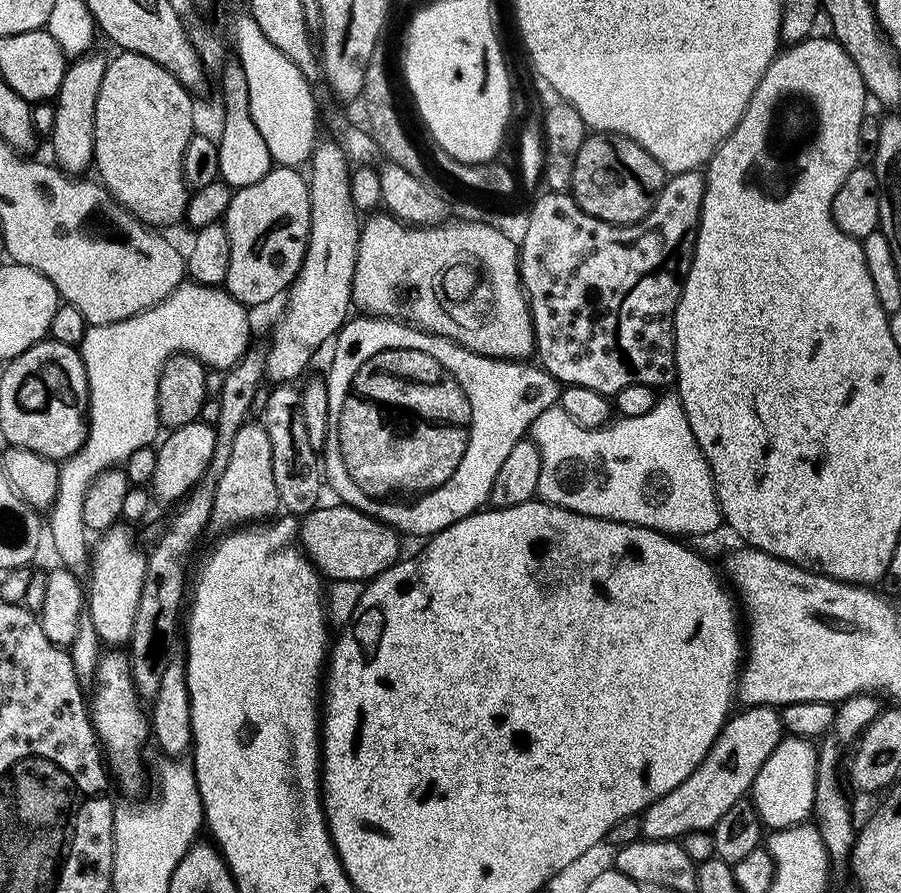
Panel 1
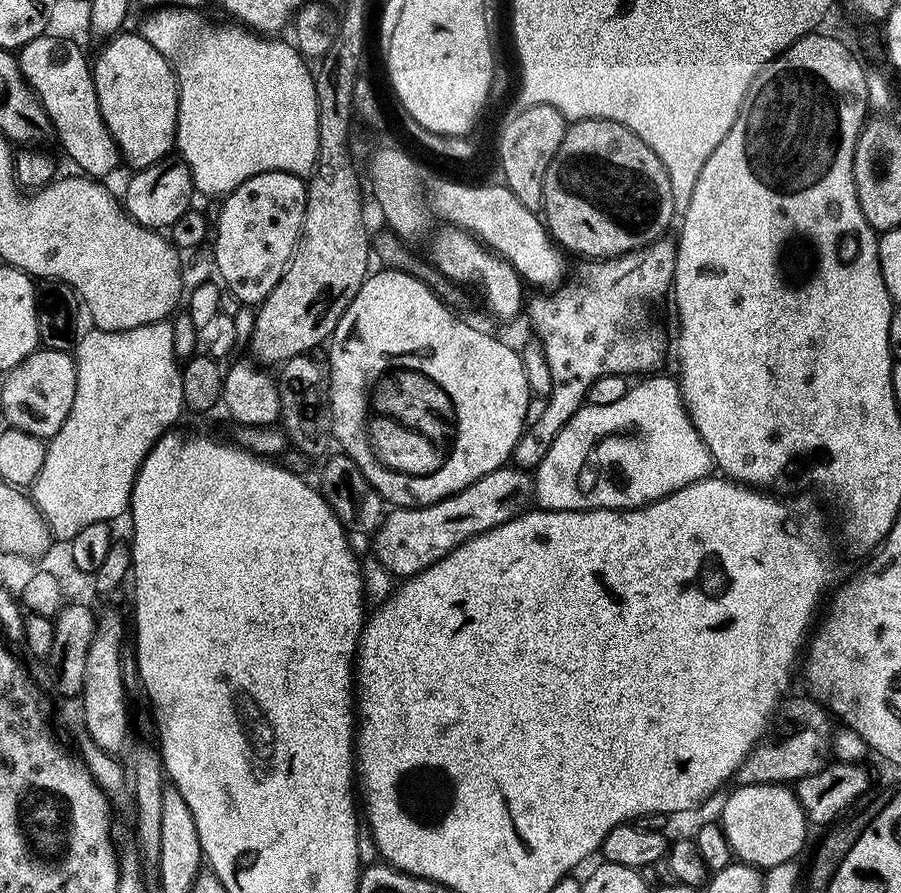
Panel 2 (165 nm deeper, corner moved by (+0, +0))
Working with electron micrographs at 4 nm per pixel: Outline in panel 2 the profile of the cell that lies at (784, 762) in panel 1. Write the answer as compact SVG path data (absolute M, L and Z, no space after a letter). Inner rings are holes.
M746 784L733 787L733 789L718 817L718 823L723 829L731 855L739 863L751 864L753 868L761 870L795 861L796 855L803 850L804 839L810 831L810 825L804 818L802 806L796 801L795 791L788 784Z

